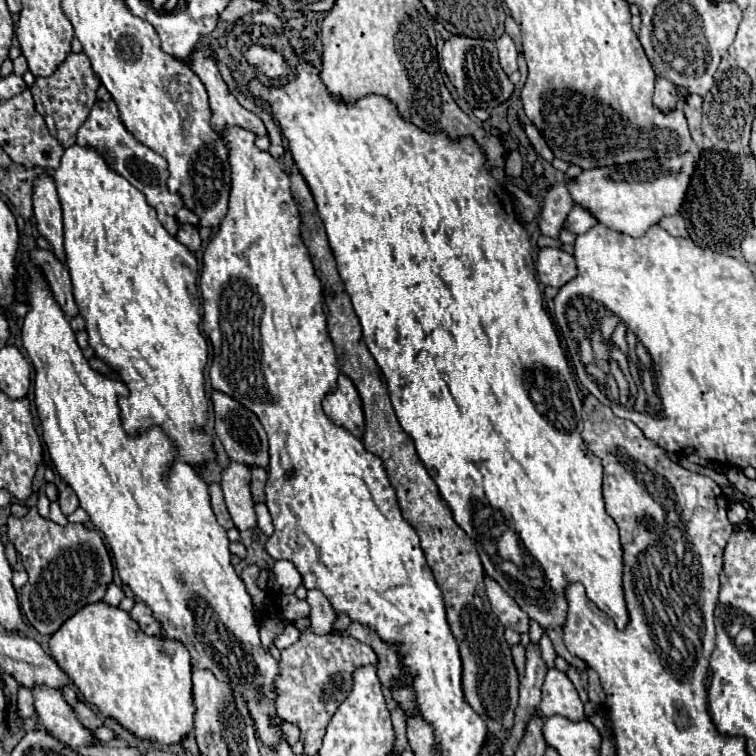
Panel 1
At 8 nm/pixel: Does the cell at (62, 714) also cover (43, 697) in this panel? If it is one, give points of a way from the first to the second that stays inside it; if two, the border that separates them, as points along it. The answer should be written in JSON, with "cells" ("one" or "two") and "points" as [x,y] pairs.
{"cells":"one","points":[[54,704]]}

